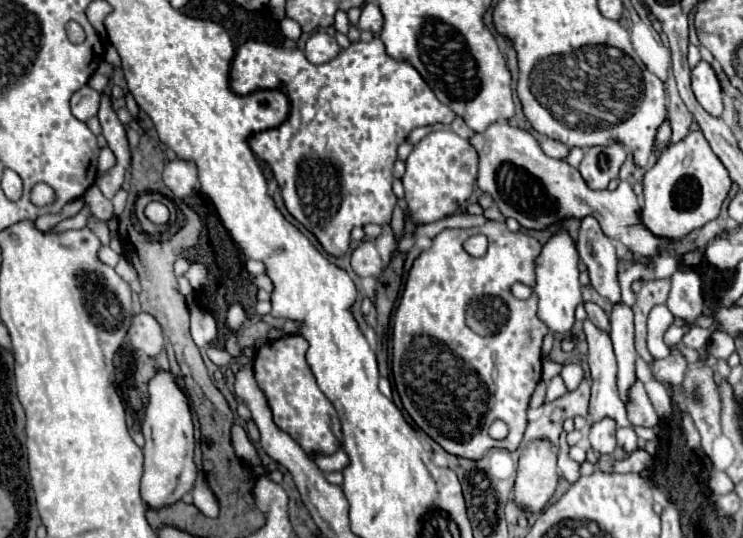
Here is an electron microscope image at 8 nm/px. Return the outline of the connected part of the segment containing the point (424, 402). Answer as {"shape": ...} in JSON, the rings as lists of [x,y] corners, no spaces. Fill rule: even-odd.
{"shape":[[[496,221],[494,229],[488,229],[488,253],[476,259],[464,251],[462,243],[478,231],[444,229],[432,239],[432,247],[416,257],[392,329],[392,375],[404,409],[442,449],[472,461],[482,459],[492,447],[518,449],[528,423],[526,409],[542,377],[540,347],[548,333],[548,327],[536,319],[536,293],[526,301],[512,295],[514,283],[524,283],[526,287],[536,285],[534,261],[542,251],[540,243],[524,231],[512,233],[504,221]],[[494,419],[502,419],[510,429],[510,435],[502,441],[488,437],[488,427]]]}

